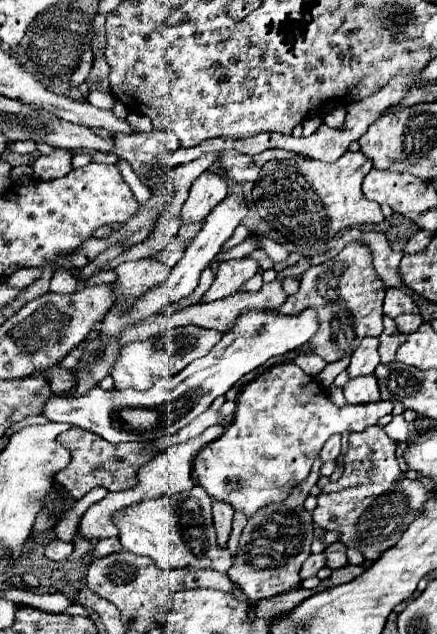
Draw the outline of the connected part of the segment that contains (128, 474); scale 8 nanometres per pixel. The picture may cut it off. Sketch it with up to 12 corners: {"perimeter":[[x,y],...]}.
{"perimeter":[[81,428],[57,436],[71,462],[55,474],[71,498],[137,484],[155,442],[107,444]]}

